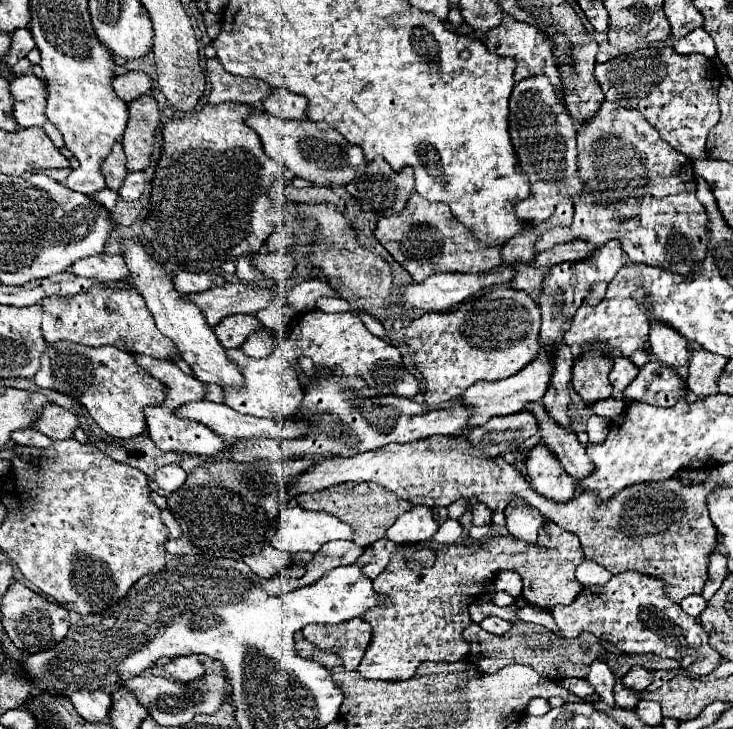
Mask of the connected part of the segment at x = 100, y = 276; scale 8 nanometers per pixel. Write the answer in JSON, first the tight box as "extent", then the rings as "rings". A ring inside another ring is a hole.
{"extent":[70,253,130,281],"rings":[[[100,253],[100,255],[78,259],[70,267],[70,271],[76,273],[76,275],[82,275],[82,277],[96,279],[96,281],[126,279],[130,275],[128,273],[128,265],[124,261],[124,255],[108,255],[108,253]]]}

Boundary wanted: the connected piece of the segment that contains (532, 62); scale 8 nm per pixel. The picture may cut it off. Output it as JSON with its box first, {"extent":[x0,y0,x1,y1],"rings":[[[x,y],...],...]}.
{"extent":[484,21,564,99],"rings":[[[508,21],[508,23],[504,23],[504,31],[488,31],[488,35],[484,37],[484,45],[488,47],[490,53],[502,55],[502,57],[512,57],[516,61],[516,69],[514,69],[516,83],[520,79],[528,79],[534,75],[546,75],[550,79],[550,83],[554,85],[558,99],[564,99],[560,65],[558,65],[558,59],[554,55],[554,41],[550,37],[546,37],[542,31],[538,31],[536,27],[532,27],[528,23]]]}

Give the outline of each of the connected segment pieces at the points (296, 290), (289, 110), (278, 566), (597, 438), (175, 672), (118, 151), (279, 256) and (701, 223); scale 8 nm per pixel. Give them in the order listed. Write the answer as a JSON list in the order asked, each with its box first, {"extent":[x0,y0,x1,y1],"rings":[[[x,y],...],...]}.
[{"extent":[284,279,336,313],"rings":[[[308,279],[308,281],[296,283],[284,299],[286,305],[294,311],[306,313],[306,311],[312,311],[316,307],[316,299],[322,297],[322,295],[336,297],[336,291],[320,279]]]},{"extent":[264,89,308,119],"rings":[[[274,89],[274,93],[264,99],[264,109],[280,119],[306,119],[308,101],[288,89]]]},{"extent":[244,545,290,577],"rings":[[[268,545],[264,547],[258,555],[248,555],[244,557],[244,563],[256,573],[256,575],[264,575],[264,577],[272,577],[272,575],[280,575],[280,571],[290,563],[290,555],[276,551],[276,547]]]},{"extent":[586,415,610,443],"rings":[[[592,415],[586,423],[586,431],[588,431],[590,441],[592,443],[602,443],[608,435],[608,425],[610,425],[608,419],[602,419],[600,415]]]},{"extent":[164,655,204,683],"rings":[[[186,655],[186,657],[176,657],[164,665],[164,671],[170,675],[172,681],[176,683],[190,683],[196,679],[202,679],[204,665],[198,661],[198,655]]]},{"extent":[102,143,128,191],"rings":[[[116,143],[112,153],[108,155],[108,159],[104,159],[102,171],[104,171],[104,177],[106,177],[106,185],[112,187],[114,191],[118,191],[120,185],[124,183],[124,177],[128,175],[126,155],[124,155],[124,149],[122,149],[120,143]]]},{"extent":[252,251,294,283],"rings":[[[274,251],[274,253],[254,253],[252,255],[252,265],[260,273],[264,273],[264,277],[272,277],[278,283],[288,279],[288,277],[292,277],[292,271],[294,271],[292,255],[280,253],[280,251]]]},{"extent":[536,101,710,277],"rings":[[[602,101],[596,115],[578,123],[576,129],[578,179],[584,191],[576,197],[572,225],[564,233],[554,233],[554,229],[544,233],[536,251],[572,239],[586,239],[594,245],[618,239],[634,263],[654,265],[684,277],[692,275],[702,265],[710,241],[708,215],[696,199],[692,161],[664,143],[638,111],[610,101]]]}]

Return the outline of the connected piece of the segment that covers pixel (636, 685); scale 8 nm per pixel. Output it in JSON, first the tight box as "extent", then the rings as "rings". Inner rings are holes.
{"extent":[620,667,652,691],"rings":[[[632,667],[622,679],[620,683],[624,683],[624,687],[630,687],[634,691],[644,691],[650,683],[652,683],[652,675],[648,669],[644,667]]]}

